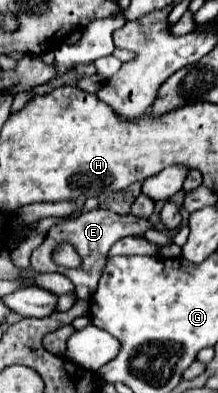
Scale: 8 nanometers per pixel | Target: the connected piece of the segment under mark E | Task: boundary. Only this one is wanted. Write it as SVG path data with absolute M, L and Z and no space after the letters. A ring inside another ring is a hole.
M88 210L88 212L82 212L78 218L66 218L64 222L52 226L44 238L44 242L32 252L32 258L30 258L30 264L34 270L38 272L60 272L64 274L66 278L70 278L76 286L76 290L80 290L78 298L80 300L90 300L96 284L88 282L88 280L98 280L100 274L102 274L102 268L104 268L104 262L106 262L106 254L108 250L112 248L114 242L118 242L120 238L126 238L126 236L144 236L148 230L154 230L154 226L150 224L150 220L144 220L144 218L138 218L138 216L120 216L120 214L114 214L110 210ZM62 242L70 242L76 246L76 250L80 252L82 256L82 268L78 270L70 270L70 268L48 268L48 262L52 262L52 250L56 244Z

